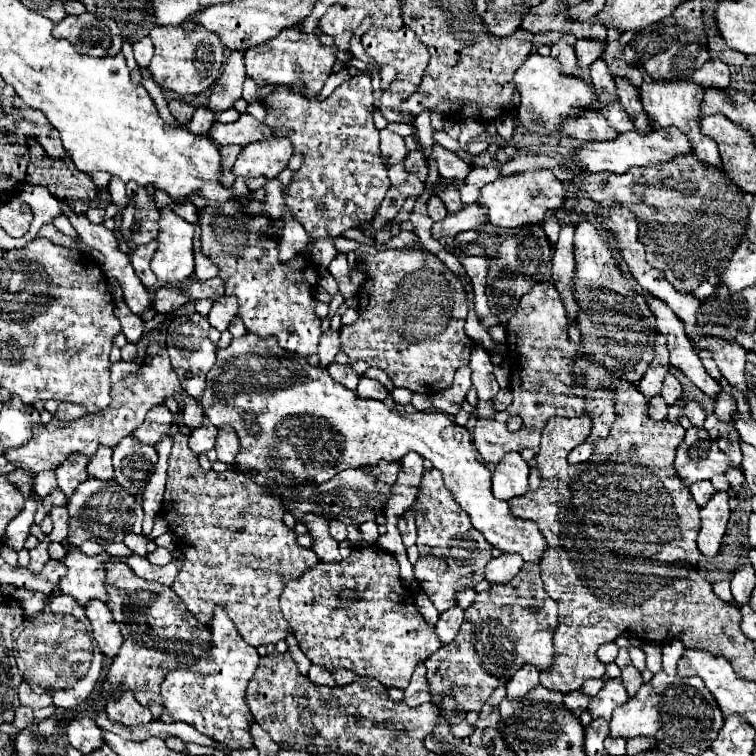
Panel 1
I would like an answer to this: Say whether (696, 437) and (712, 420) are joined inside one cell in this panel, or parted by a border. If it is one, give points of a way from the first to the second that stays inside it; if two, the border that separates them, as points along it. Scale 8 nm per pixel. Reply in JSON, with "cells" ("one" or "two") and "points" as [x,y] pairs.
{"cells":"two","points":[[703,428],[710,434],[711,440],[715,441],[716,445],[732,460],[732,466]]}

